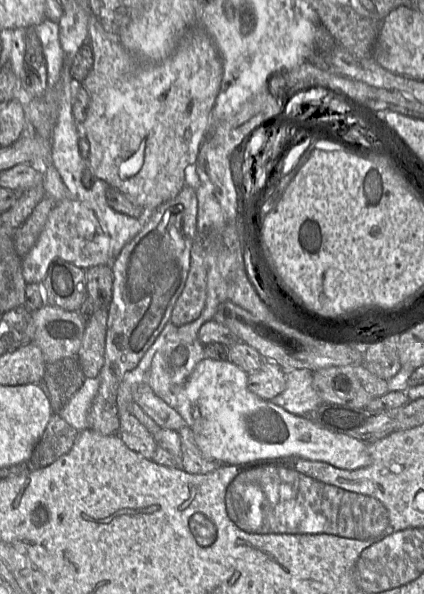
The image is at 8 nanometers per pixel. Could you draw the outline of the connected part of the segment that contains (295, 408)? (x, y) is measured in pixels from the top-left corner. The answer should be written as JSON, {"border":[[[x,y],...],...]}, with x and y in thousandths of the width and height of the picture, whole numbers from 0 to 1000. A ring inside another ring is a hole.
{"border":[[[726,621],[672,625],[672,657],[637,675],[700,700],[745,689],[757,672],[738,653],[738,626]]]}

